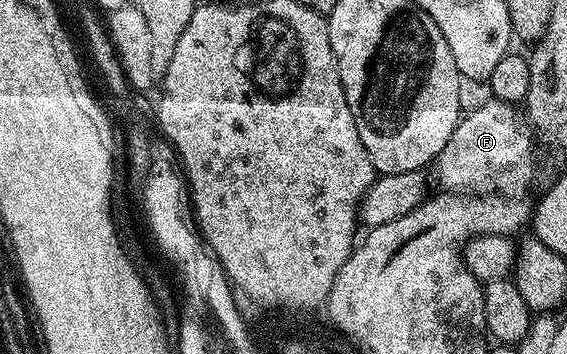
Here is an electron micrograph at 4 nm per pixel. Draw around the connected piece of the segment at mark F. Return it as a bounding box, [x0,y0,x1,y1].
[435,99,535,194]

